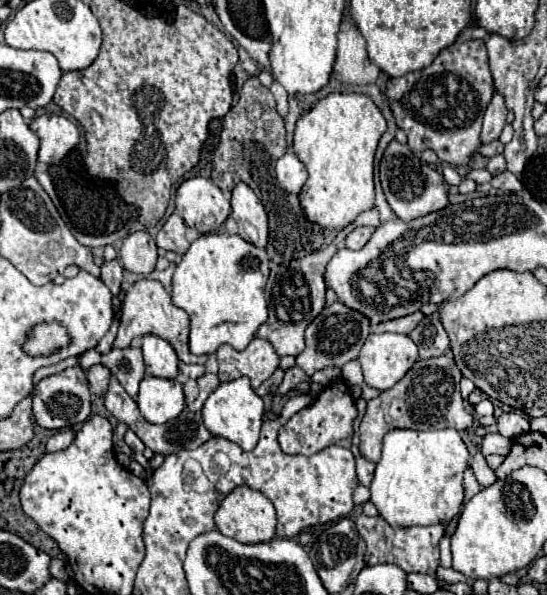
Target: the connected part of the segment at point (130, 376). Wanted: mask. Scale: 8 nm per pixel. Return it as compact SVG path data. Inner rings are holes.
M113 348L107 354L99 354L95 350L85 352L81 358L81 368L83 366L95 366L101 364L105 366L113 378L119 380L119 384L125 388L125 392L135 400L139 392L139 382L145 378L145 362L141 348Z

